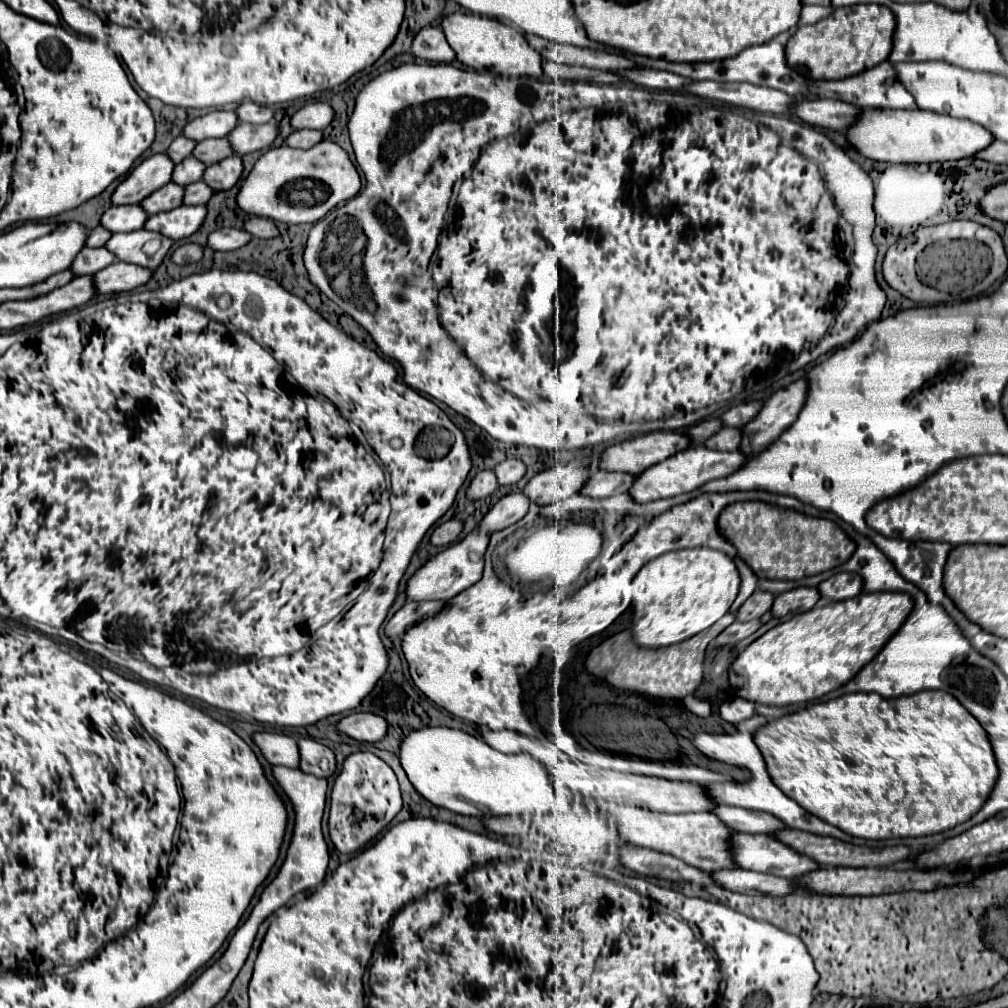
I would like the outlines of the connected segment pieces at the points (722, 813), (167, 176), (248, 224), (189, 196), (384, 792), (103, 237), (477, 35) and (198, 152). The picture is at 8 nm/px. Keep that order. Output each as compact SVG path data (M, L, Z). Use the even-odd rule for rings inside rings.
M723 804L713 808L711 814L721 818L721 822L727 824L727 828L733 828L735 832L763 832L763 834L771 834L771 832L777 832L777 828L785 826L781 820L777 820L775 816L771 816L767 812L755 812L755 810L723 806Z
M155 154L143 160L125 180L119 182L119 186L111 194L111 204L139 204L171 180L173 168L175 164L167 154Z
M249 218L249 220L245 220L243 228L253 238L275 238L279 234L275 222L267 220L267 218Z
M193 182L189 186L185 186L185 198L183 204L187 206L197 206L197 204L207 204L211 198L213 190L205 184L205 182Z
M355 752L345 758L343 770L331 790L329 838L341 854L351 854L375 838L401 810L401 792L393 770L371 752Z
M97 226L97 228L93 228L93 230L91 230L91 234L87 236L87 240L85 240L85 246L91 246L91 248L105 246L105 242L109 240L109 236L111 236L111 232L107 232L105 228Z
M449 14L441 20L443 34L449 42L449 46L455 50L457 60L463 62L469 68L481 70L487 68L489 72L501 74L501 76L531 76L531 78L543 78L543 62L545 58L529 48L523 34L517 28L505 26L499 20L491 20L485 16L475 14Z
M225 138L203 140L203 142L197 142L197 146L193 148L193 158L201 160L205 166L221 162L223 158L227 158L231 154L233 154L233 150L229 148L229 142Z

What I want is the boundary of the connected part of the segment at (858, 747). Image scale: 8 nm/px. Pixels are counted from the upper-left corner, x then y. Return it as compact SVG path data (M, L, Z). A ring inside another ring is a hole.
M925 690L905 698L845 694L771 720L753 734L753 740L765 758L773 784L785 796L823 822L865 840L917 838L951 830L985 804L999 776L983 726L959 700L941 690Z

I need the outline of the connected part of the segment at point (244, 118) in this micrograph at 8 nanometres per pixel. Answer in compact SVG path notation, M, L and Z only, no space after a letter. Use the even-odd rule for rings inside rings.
M243 102L237 106L237 120L239 122L249 122L249 124L267 124L273 120L273 110L253 104L253 102Z

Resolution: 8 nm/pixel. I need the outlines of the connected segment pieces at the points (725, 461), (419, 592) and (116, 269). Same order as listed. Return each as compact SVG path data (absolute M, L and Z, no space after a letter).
M689 446L689 450L683 450L683 454L675 454L673 458L667 458L665 462L659 462L657 466L641 472L635 478L633 486L629 488L629 496L635 502L653 502L659 498L671 498L677 494L693 492L709 480L725 478L727 474L733 474L743 462L745 462L745 456L739 450L717 452L717 450L709 450L705 446Z
M469 534L461 542L449 546L447 550L439 552L431 560L427 560L409 580L407 580L407 600L409 602L421 602L421 600L451 600L459 592L473 586L477 580L481 580L483 574L483 554L487 548L489 536L487 534Z
M115 260L105 270L99 270L93 276L93 286L97 294L117 294L117 292L129 292L145 284L149 278L151 270Z

